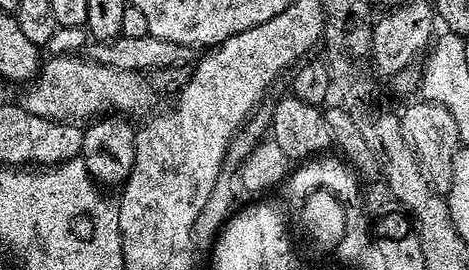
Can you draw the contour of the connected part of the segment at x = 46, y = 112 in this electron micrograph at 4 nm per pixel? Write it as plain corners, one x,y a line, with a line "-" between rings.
49,56
42,61
36,78
24,87
27,112
52,122
84,123
114,110
125,116
141,114
155,101
148,81
136,70
111,68
77,56

